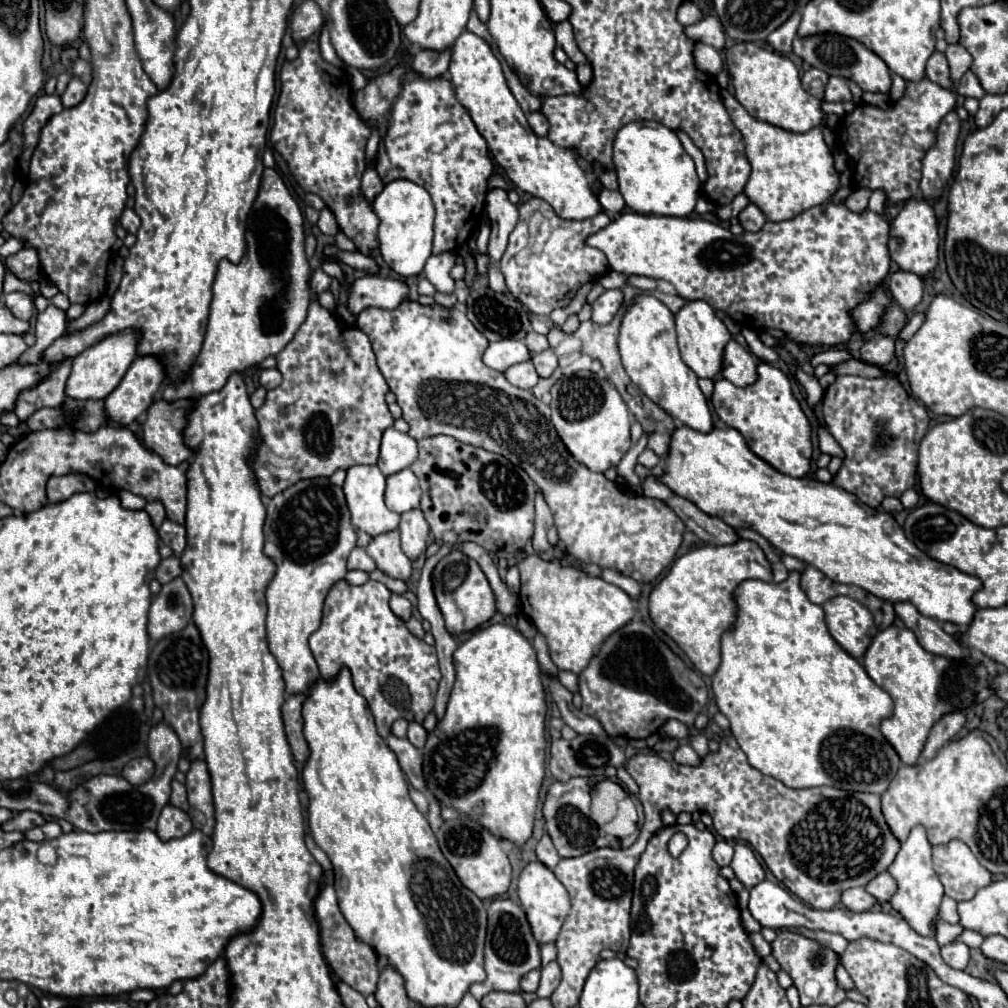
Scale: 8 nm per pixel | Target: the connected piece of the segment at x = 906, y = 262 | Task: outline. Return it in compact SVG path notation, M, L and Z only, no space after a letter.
M912 197L906 201L904 209L896 215L896 219L890 225L890 241L888 241L888 251L894 263L898 263L900 269L912 271L920 277L930 273L936 263L938 263L938 223L936 215L930 203L926 199Z

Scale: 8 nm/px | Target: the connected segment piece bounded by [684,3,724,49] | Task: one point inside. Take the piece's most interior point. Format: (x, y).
(708, 30)

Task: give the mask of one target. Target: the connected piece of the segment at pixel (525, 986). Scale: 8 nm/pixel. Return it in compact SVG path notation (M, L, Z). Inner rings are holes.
M534 969L534 971L526 973L526 975L520 979L520 989L522 989L522 991L528 991L528 993L534 993L536 987L538 987L538 981L540 981L540 969Z

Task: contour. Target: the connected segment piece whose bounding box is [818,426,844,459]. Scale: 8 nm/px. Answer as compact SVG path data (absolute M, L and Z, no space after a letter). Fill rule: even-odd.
M819 426L818 439L820 450L822 453L831 456L838 456L841 459L844 458L843 450L838 445L836 440L832 437L832 435L823 426Z

